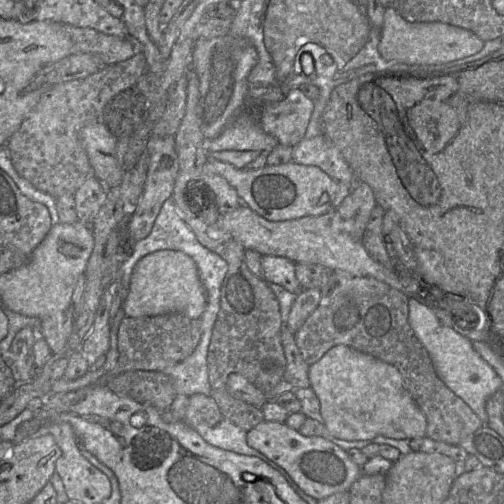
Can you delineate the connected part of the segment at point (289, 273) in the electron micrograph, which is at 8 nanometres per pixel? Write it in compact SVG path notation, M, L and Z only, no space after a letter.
M262 255L261 264L264 280L282 286L287 291L298 294L302 288L295 274L295 262L286 257Z

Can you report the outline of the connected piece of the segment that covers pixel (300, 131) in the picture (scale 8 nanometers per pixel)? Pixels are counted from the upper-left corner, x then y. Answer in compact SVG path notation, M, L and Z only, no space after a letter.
M296 88L281 101L263 106L259 123L279 144L294 147L304 138L314 108L315 101Z

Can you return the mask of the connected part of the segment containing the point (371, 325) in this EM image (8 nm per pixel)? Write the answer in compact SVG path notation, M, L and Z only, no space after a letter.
M331 272L328 283L320 290L319 305L295 334L296 345L309 366L317 363L334 346L348 346L388 363L400 372L405 389L426 418L426 437L437 442L459 445L464 438L483 426L482 421L472 409L437 376L427 350L408 322L409 297L407 295L375 278L351 276L342 272Z

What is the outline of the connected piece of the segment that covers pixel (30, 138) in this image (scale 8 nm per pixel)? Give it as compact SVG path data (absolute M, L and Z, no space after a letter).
M140 52L117 64L104 66L86 78L60 83L45 91L35 108L26 116L18 130L7 142L10 157L18 174L35 188L55 199L64 194L73 194L91 176L94 171L79 138L81 129L91 121L100 120L105 103L116 93L136 86L146 71L146 60Z

